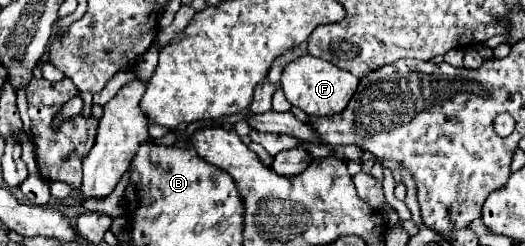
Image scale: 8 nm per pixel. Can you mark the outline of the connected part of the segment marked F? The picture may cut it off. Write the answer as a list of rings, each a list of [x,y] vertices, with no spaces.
[[[306,55],[306,57],[300,57],[286,65],[280,85],[282,85],[286,99],[294,107],[300,107],[310,117],[330,117],[332,113],[340,113],[346,109],[348,101],[352,99],[352,95],[358,87],[358,79],[352,73],[346,73],[344,69],[338,69],[336,65],[332,65],[324,59]]]

